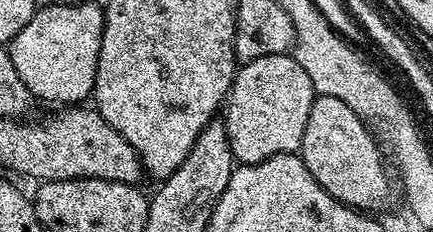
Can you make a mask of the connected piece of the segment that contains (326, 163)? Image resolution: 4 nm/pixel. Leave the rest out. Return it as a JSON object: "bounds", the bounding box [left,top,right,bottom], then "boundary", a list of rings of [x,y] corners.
{"bounds":[300,95,390,214],"boundary":[[[315,95],[300,147],[304,166],[332,198],[363,214],[378,214],[390,200],[390,176],[371,129],[340,98]]]}

